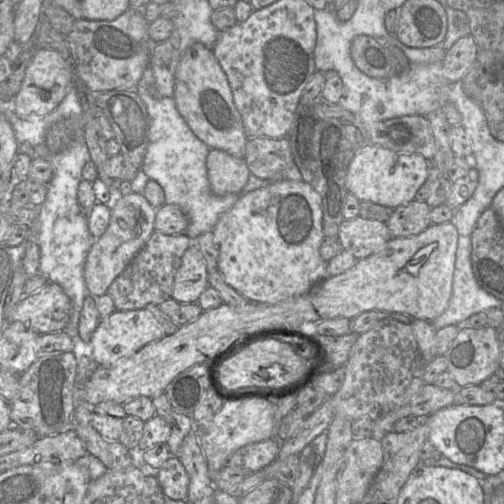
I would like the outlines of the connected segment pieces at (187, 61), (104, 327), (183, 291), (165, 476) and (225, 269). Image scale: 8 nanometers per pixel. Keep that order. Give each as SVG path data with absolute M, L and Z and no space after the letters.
M201 43L186 49L176 68L173 99L191 131L210 149L219 149L244 159L248 137L227 77L212 49Z
M143 309L120 311L115 310L102 318L92 334L93 359L99 366L110 366L134 355L150 342L159 340L165 335L163 328L151 312Z
M193 243L184 252L175 278L171 298L181 304L197 303L201 293L208 287L207 266L199 246Z
M171 456L156 471L156 478L166 498L186 500L188 496L189 477L181 461Z
M280 179L248 192L219 217L212 230L219 252L218 271L228 285L250 302L276 304L305 294L313 285L327 278L327 262L320 256L320 247L325 239L322 216L322 198L304 180Z

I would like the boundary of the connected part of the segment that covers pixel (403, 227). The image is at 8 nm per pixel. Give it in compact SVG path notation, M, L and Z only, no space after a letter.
M417 200L393 209L386 222L392 238L415 236L427 229L432 224L431 209L426 201Z

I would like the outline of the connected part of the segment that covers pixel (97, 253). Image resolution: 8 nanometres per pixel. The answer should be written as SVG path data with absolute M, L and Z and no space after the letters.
M143 194L116 195L111 202L111 218L104 234L95 239L85 265L84 280L88 294L98 297L106 294L112 282L144 247L154 230L156 209Z

